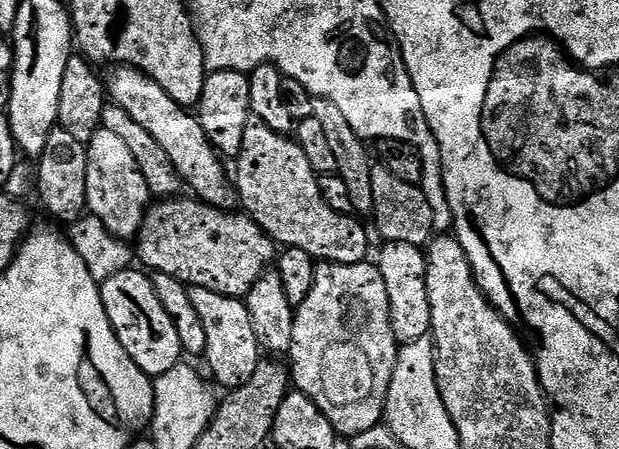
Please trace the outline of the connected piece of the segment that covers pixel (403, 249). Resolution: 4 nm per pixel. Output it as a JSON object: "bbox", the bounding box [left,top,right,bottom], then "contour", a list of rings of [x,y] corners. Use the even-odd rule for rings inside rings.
{"bbox":[378,242,432,345],"contour":[[[387,242],[380,252],[378,267],[386,282],[386,294],[390,298],[390,326],[394,330],[397,345],[418,342],[432,330],[430,299],[426,288],[427,258],[419,244]]]}

